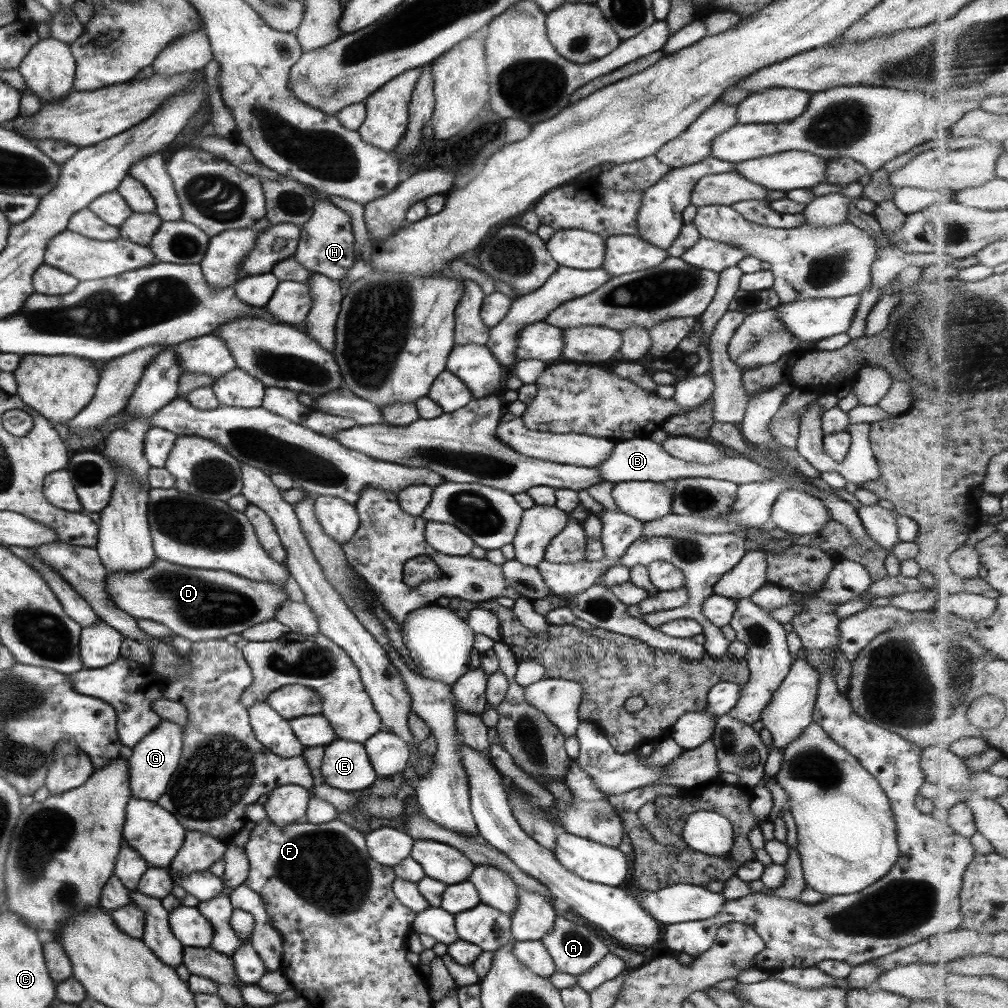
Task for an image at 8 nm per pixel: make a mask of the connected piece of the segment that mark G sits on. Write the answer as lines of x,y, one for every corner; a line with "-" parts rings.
164,721
132,750
133,754
127,759
130,773
130,790
134,798
142,798
157,803
158,798
166,792
173,772
180,764
183,750
184,728
177,723

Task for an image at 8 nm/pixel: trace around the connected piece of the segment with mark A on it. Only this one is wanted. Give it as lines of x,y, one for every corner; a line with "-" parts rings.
560,915
541,941
548,949
557,972
571,978
589,972
610,952
608,946
590,930

